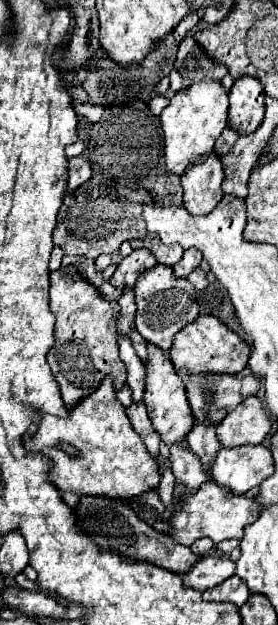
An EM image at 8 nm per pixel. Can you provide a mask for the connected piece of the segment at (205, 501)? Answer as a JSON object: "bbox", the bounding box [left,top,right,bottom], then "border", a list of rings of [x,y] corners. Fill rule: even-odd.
{"bbox":[168,480,260,546],"border":[[[206,480],[200,490],[190,496],[190,498],[178,498],[184,492],[184,488],[178,484],[174,488],[174,516],[168,520],[172,524],[172,538],[178,544],[190,546],[192,542],[196,542],[198,538],[210,538],[212,542],[222,542],[226,538],[236,538],[240,540],[240,536],[244,536],[244,528],[248,524],[252,524],[252,520],[256,520],[256,516],[260,516],[260,502],[250,500],[246,496],[236,496],[234,492],[228,492],[228,488],[220,488],[214,480]]]}

